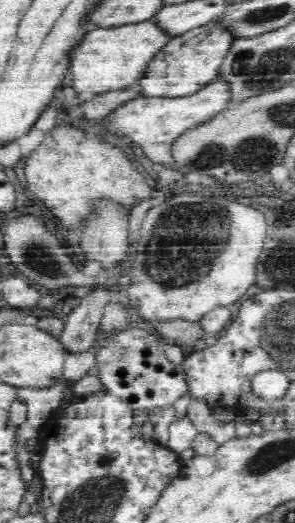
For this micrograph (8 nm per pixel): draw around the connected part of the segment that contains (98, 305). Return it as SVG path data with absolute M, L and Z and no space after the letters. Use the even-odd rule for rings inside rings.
M105 286L93 287L93 290L82 298L79 306L67 316L59 337L70 352L82 353L91 346L104 308L111 300L109 292L110 289Z

